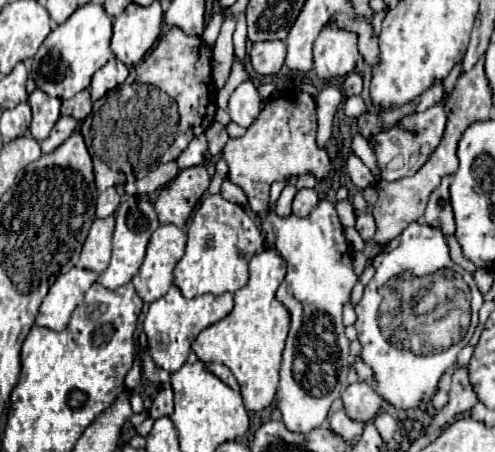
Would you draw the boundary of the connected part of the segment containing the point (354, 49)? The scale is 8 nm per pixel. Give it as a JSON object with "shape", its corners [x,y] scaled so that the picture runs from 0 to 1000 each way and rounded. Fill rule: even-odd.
{"shape":[[[663,53],[651,62],[642,88],[634,93],[634,159],[663,177],[699,168],[719,150],[723,119],[723,75],[699,71],[695,62],[675,62]]]}

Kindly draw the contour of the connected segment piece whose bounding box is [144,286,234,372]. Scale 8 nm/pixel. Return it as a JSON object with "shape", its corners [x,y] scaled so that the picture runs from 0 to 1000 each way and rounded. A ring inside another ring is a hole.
{"shape":[[[347,633],[327,659],[319,659],[303,673],[299,695],[291,699],[291,735],[299,743],[299,779],[311,796],[311,805],[335,823],[356,823],[360,814],[368,814],[396,743],[412,726],[457,704],[469,690],[469,677],[473,677],[469,650],[448,650],[448,655],[412,650],[412,655],[376,664],[364,650],[364,642],[356,633]]]}

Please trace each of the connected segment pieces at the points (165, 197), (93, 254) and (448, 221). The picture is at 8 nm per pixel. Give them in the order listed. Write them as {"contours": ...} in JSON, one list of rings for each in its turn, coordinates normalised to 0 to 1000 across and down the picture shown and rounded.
{"contours":[[[[388,367],[368,376],[343,407],[335,407],[319,429],[319,487],[323,496],[352,496],[376,504],[388,465],[404,447],[408,429],[424,407],[416,367]]],[[[218,478],[210,487],[190,487],[178,527],[170,535],[158,588],[206,606],[218,593],[222,558],[226,558],[226,509],[230,509],[230,478]]],[[[897,389],[889,412],[869,429],[869,447],[861,456],[857,487],[869,500],[893,504],[897,522],[917,518],[917,478],[913,478],[913,456],[909,456],[909,434],[905,434],[905,412],[913,403],[913,389]]]]}

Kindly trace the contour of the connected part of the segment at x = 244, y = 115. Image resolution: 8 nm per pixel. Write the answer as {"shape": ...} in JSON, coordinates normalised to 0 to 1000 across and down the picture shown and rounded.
{"shape":[[[505,177],[489,181],[465,212],[465,230],[461,230],[461,252],[465,265],[477,270],[481,279],[501,283],[513,261],[525,252],[529,243],[529,217],[517,204],[513,186]]]}

